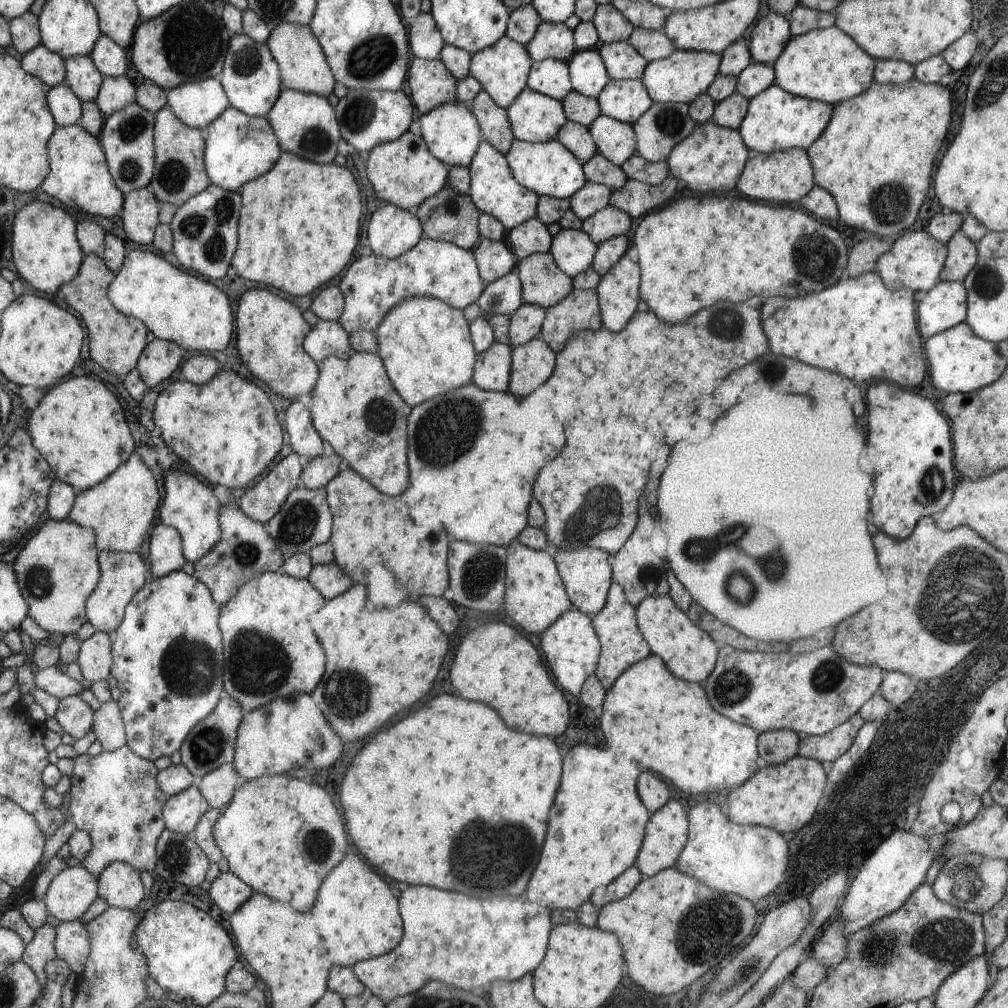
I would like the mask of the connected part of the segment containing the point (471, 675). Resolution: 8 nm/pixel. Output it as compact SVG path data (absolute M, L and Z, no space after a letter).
M488 622L468 632L458 652L454 652L449 678L452 692L466 700L492 704L518 732L556 739L570 724L570 706L556 684L552 684L544 664L540 664L538 650L508 622Z

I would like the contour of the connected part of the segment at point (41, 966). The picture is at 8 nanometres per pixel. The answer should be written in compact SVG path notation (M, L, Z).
M47 924L41 926L35 930L34 939L25 946L21 960L34 971L38 982L41 984L42 994L44 994L47 985L46 963L57 958L54 941L55 928Z

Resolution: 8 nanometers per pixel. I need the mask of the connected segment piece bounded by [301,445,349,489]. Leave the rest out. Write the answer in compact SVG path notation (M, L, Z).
M327 445L320 456L308 459L307 465L301 474L302 486L309 489L323 488L339 472L348 467L348 461L344 460L344 457L341 457L337 452L334 452L332 447Z

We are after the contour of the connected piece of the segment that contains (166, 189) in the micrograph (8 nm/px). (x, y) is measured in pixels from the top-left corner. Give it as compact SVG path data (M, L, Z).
M167 106L155 113L155 123L156 180L151 180L151 183L146 187L155 193L160 202L172 203L178 208L211 185L211 179L207 175L206 165L203 161L206 137L203 130L184 124Z

